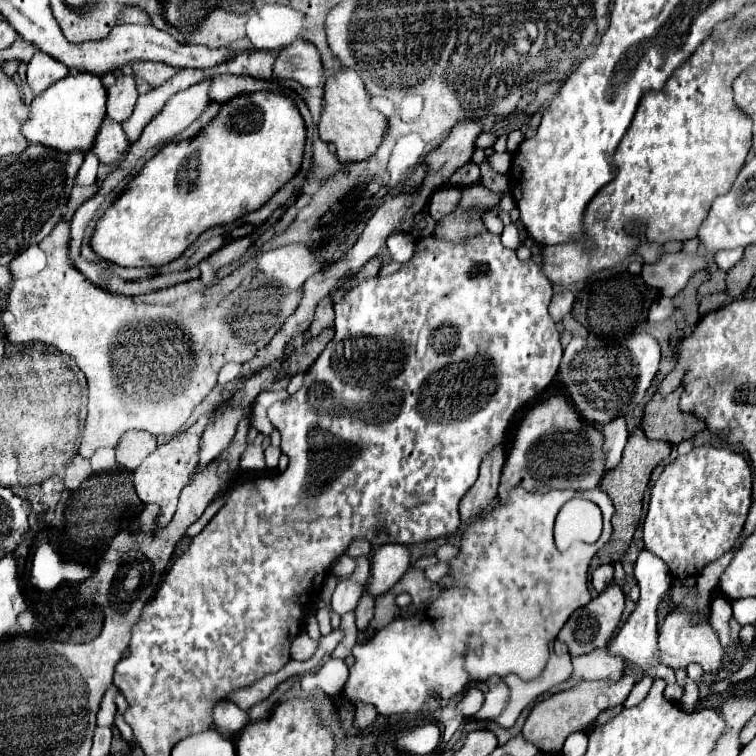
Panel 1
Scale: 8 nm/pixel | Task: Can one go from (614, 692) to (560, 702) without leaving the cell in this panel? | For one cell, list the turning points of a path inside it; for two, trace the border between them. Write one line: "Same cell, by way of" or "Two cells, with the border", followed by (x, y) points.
Same cell, by way of (574, 697)

